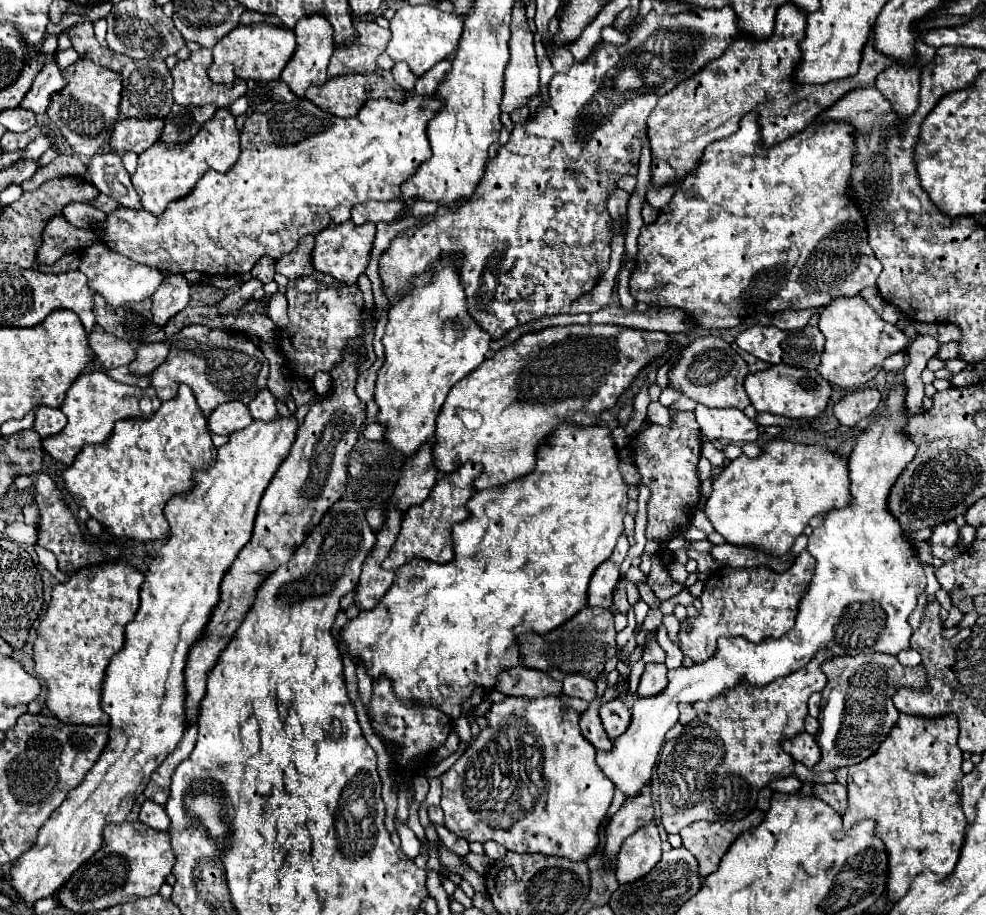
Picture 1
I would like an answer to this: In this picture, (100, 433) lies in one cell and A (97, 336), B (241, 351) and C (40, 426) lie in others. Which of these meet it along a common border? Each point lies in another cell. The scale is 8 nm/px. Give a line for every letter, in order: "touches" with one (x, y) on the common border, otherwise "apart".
A: touches (100, 365)
B: touches (155, 392)
C: touches (62, 429)

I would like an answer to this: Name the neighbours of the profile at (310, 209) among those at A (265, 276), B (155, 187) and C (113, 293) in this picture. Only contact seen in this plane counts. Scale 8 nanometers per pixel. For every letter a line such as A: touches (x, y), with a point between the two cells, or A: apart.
A: touches (259, 259)
B: touches (198, 181)
C: touches (129, 257)

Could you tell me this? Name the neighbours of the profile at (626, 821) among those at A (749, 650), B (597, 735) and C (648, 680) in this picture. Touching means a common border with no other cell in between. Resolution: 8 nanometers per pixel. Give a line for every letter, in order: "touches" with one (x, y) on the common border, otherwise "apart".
A: touches (639, 791)
B: apart
C: apart

